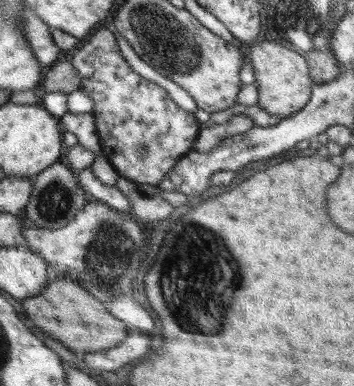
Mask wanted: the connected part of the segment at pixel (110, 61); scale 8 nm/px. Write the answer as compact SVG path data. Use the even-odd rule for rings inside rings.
M106 27L95 31L92 38L90 38L90 40L88 40L88 42L86 42L78 52L76 52L75 56L70 61L72 61L72 65L77 69L78 75L82 78L80 89L84 89L84 91L92 97L94 108L92 108L91 113L96 125L96 134L98 135L100 150L102 150L103 156L106 157L106 160L110 162L111 166L118 173L118 176L126 177L129 182L134 182L135 184L142 183L156 185L164 178L164 176L166 176L172 166L174 166L182 157L186 156L188 152L194 150L194 146L197 144L197 136L201 130L200 123L196 119L195 113L182 110L182 108L180 108L180 106L170 98L170 94L168 94L164 88L158 86L158 84L154 84L154 82L150 82L150 80L143 79L140 75L136 75L136 72L134 72L128 62L126 62L126 59L122 57L122 53L120 53L120 49L118 49L118 43L116 43L115 36L110 33Z

